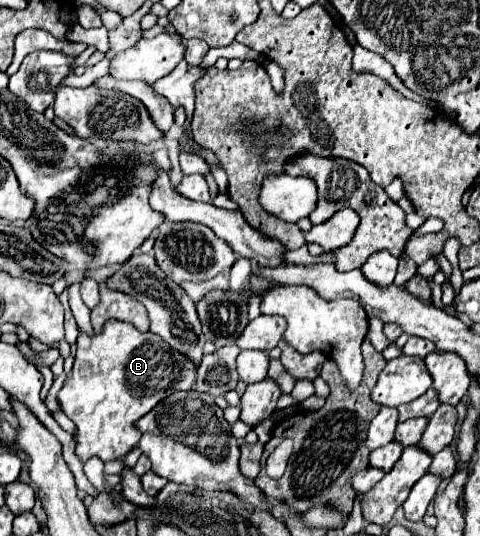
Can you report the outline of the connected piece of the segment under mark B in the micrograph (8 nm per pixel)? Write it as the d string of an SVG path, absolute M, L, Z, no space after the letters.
M107 321L103 329L105 329L103 333L93 335L93 337L89 337L89 335L85 335L85 333L79 335L73 371L71 371L69 381L65 383L65 387L57 393L57 403L59 403L61 411L75 423L75 435L73 435L73 437L75 437L75 443L77 443L75 453L77 453L77 457L79 457L83 463L85 463L87 459L91 459L91 457L99 457L103 463L105 463L105 461L113 461L113 459L121 459L121 461L123 461L123 457L125 457L133 447L137 447L137 443L139 443L139 439L141 439L141 431L135 431L133 423L135 423L139 417L143 417L149 409L153 409L159 401L163 401L169 393L175 393L175 391L191 391L191 385L193 385L195 377L197 377L197 365L193 365L185 355L173 351L167 343L163 343L161 339L157 339L157 335L153 335L151 331L149 331L149 333L141 333L141 331L137 331L133 325L123 323L123 321Z

